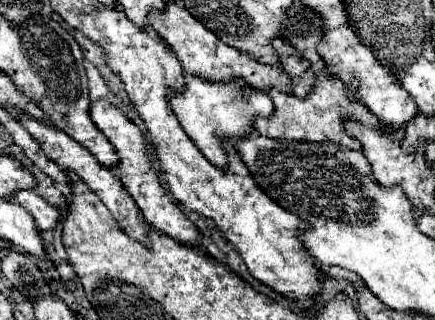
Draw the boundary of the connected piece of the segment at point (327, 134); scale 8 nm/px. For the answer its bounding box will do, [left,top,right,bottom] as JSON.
[254,68,380,150]

